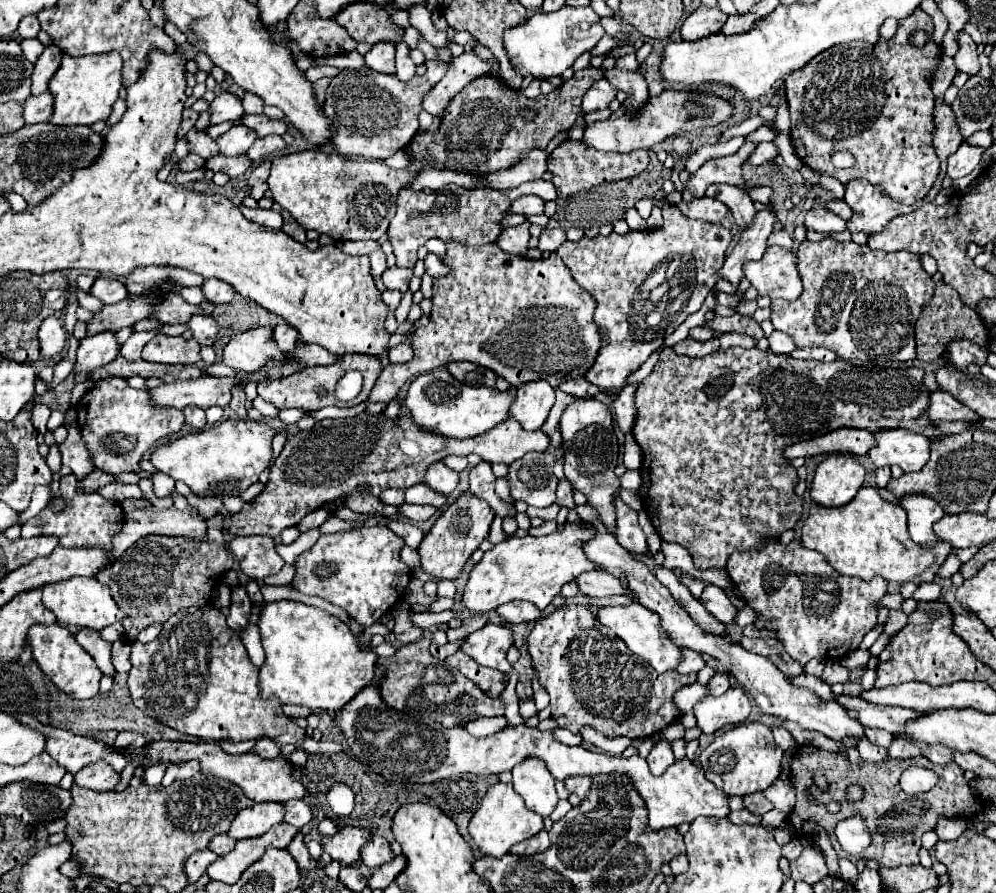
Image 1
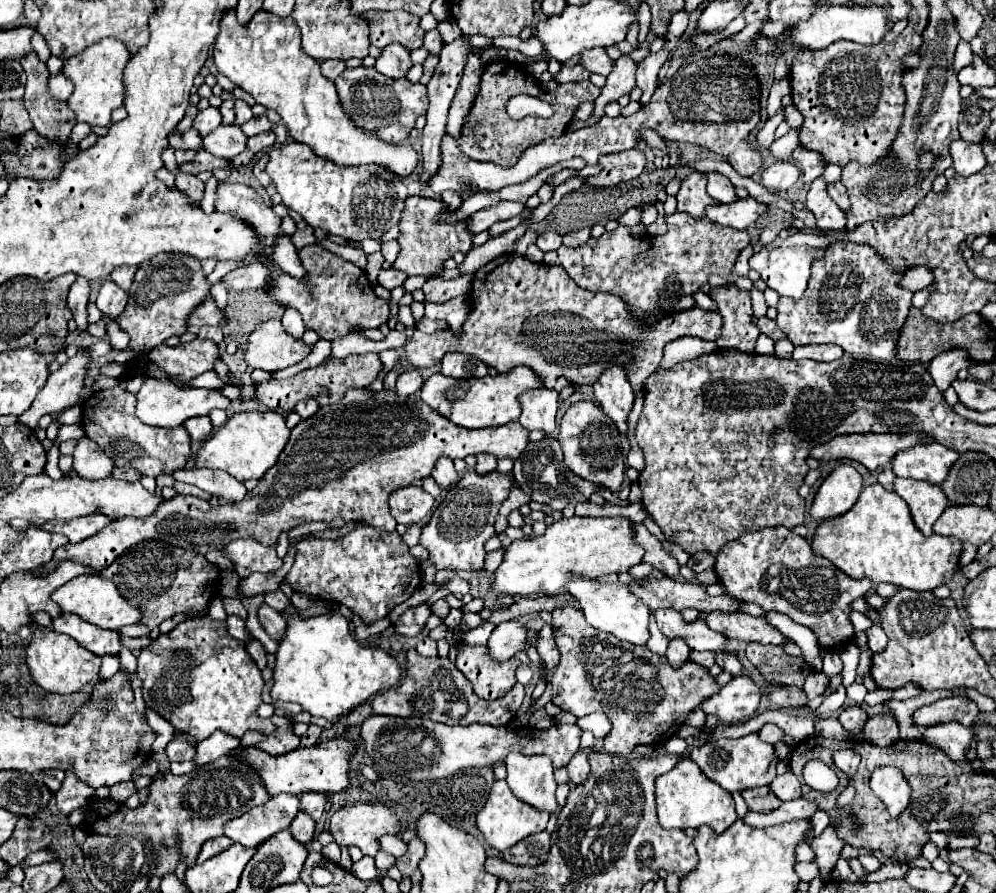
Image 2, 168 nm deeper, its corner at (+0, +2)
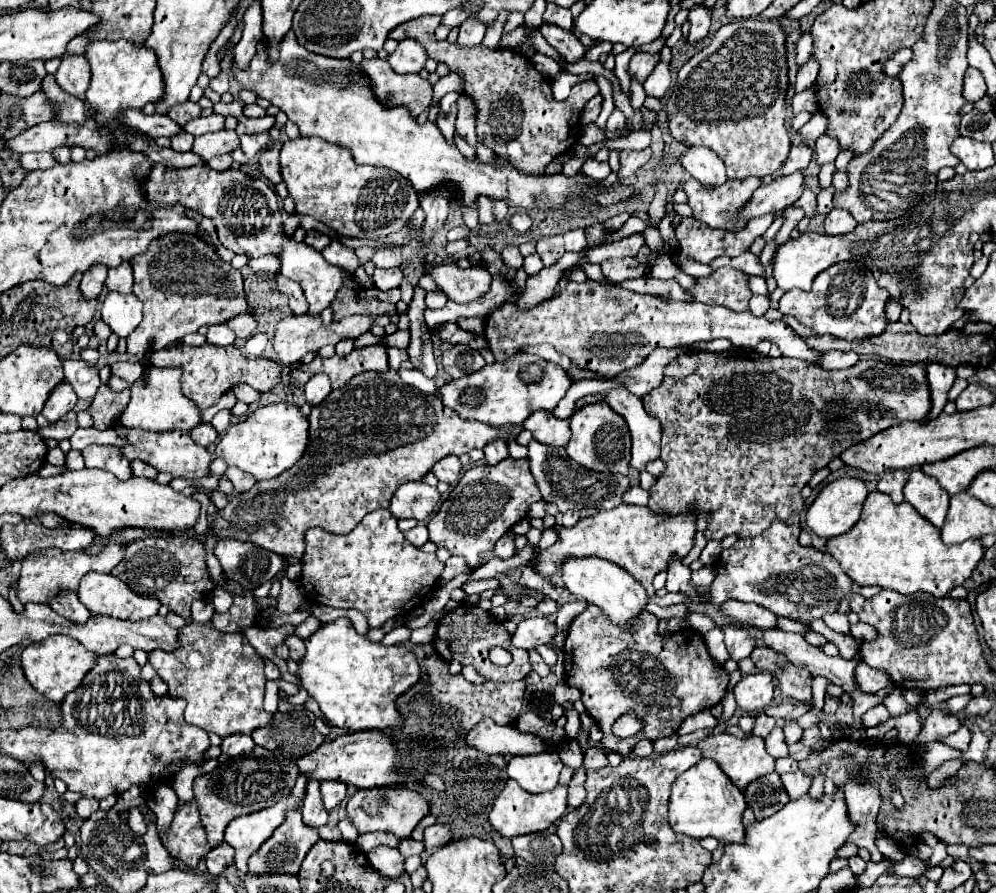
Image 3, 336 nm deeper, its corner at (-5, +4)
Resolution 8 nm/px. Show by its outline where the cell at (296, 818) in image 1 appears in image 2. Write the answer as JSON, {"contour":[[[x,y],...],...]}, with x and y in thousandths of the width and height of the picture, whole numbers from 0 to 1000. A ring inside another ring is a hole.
{"contour":[[[303,888],[301,890],[301,908],[309,910],[315,919],[319,919],[325,910],[327,890],[325,888]]]}

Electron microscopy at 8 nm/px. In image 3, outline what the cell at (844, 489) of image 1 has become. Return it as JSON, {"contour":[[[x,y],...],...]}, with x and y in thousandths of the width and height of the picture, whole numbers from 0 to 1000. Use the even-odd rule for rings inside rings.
{"contour":[[[846,534],[846,536],[840,536],[836,541],[828,543],[808,577],[810,590],[824,604],[834,604],[834,601],[850,597],[864,579],[864,568],[870,559],[870,552],[872,550],[870,550],[868,541],[864,536],[856,536],[856,534]]]}

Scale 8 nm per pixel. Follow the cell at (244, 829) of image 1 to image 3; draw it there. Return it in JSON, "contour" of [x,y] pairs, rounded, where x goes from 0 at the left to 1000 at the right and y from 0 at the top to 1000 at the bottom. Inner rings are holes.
{"contour":[[[300,870],[298,881],[292,892],[282,895],[274,904],[268,904],[260,910],[244,913],[232,919],[226,928],[226,942],[236,951],[236,969],[240,980],[248,978],[248,962],[274,935],[274,931],[284,922],[288,906],[298,906],[306,892],[306,870]]]}

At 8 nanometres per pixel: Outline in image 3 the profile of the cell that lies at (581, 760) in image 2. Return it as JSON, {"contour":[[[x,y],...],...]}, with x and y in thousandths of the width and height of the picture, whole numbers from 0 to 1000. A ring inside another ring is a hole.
{"contour":[[[593,837],[589,843],[587,843],[587,850],[585,850],[585,857],[587,861],[603,861],[607,859],[611,852],[609,852],[609,843],[607,839],[603,837]]]}

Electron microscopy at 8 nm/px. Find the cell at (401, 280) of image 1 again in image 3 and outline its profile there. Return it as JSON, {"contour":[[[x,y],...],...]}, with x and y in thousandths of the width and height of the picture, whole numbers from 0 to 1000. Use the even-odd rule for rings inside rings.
{"contour":[[[391,301],[391,303],[377,303],[374,306],[374,317],[383,326],[391,326],[391,324],[401,321],[403,312],[405,312],[403,301]]]}

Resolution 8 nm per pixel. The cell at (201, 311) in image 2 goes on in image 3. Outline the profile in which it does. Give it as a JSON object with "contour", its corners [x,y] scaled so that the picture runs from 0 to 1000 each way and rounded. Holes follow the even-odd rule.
{"contour":[[[240,353],[240,355],[232,357],[232,359],[228,359],[228,364],[230,364],[234,371],[238,371],[238,377],[240,377],[240,380],[250,380],[250,377],[254,377],[256,371],[258,371],[258,359],[256,359],[256,355],[252,355],[252,353]]]}

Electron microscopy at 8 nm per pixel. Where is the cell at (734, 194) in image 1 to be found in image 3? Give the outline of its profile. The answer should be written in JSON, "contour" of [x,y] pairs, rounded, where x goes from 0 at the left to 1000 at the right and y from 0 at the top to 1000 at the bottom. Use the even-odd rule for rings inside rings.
{"contour":[[[692,165],[682,176],[682,183],[688,191],[694,194],[696,200],[700,200],[708,209],[722,209],[730,203],[726,180],[710,165]]]}

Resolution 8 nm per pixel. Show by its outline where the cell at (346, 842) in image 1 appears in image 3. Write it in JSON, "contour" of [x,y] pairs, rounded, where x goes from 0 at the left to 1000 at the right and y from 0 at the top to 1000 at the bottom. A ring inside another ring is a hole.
{"contour":[[[374,881],[374,884],[360,884],[348,899],[348,913],[354,917],[354,924],[360,933],[372,931],[389,931],[399,937],[411,937],[419,922],[431,913],[433,901],[427,892],[419,886],[407,881]]]}

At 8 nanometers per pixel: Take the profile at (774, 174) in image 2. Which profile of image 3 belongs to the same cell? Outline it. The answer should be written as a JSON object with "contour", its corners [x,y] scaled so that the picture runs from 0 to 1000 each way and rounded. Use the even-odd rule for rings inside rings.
{"contour":[[[808,160],[796,162],[790,183],[784,187],[786,196],[792,196],[792,194],[796,194],[800,189],[810,189],[810,185],[814,180],[814,174],[816,174],[816,167],[812,162],[808,162]]]}

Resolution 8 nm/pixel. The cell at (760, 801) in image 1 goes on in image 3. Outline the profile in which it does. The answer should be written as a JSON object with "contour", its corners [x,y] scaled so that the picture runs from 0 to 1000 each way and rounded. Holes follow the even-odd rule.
{"contour":[[[778,863],[772,866],[772,868],[762,870],[760,875],[756,875],[746,886],[746,890],[748,890],[750,904],[756,906],[760,919],[774,915],[776,910],[780,910],[782,906],[786,906],[790,901],[790,897],[792,897],[790,886],[786,884],[784,870]]]}

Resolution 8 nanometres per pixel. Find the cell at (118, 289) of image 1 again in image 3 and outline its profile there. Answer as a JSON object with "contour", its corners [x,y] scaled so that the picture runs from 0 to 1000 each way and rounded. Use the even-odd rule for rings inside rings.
{"contour":[[[109,328],[103,337],[101,357],[111,366],[111,371],[119,377],[128,377],[136,371],[136,366],[142,362],[142,337],[130,328]]]}

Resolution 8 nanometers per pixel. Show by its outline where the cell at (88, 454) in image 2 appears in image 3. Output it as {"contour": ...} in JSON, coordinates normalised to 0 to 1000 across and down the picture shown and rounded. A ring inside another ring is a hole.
{"contour":[[[89,498],[83,505],[85,523],[89,525],[105,525],[111,527],[115,534],[128,539],[134,530],[130,523],[130,514],[117,503],[117,501],[107,501],[107,498]]]}

